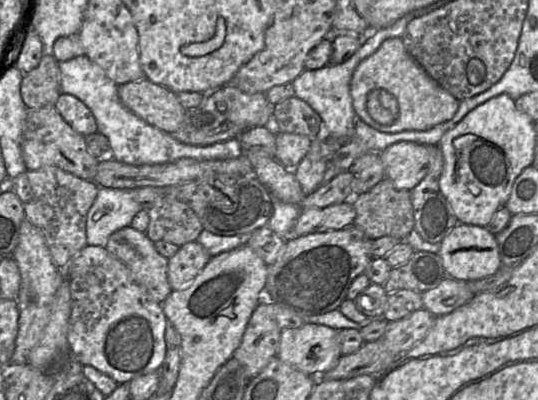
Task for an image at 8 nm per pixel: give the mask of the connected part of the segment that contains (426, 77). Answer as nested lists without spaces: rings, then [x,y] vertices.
[[[401,38],[386,39],[374,54],[360,62],[350,91],[356,116],[384,133],[429,130],[451,120],[460,105],[410,55]]]

